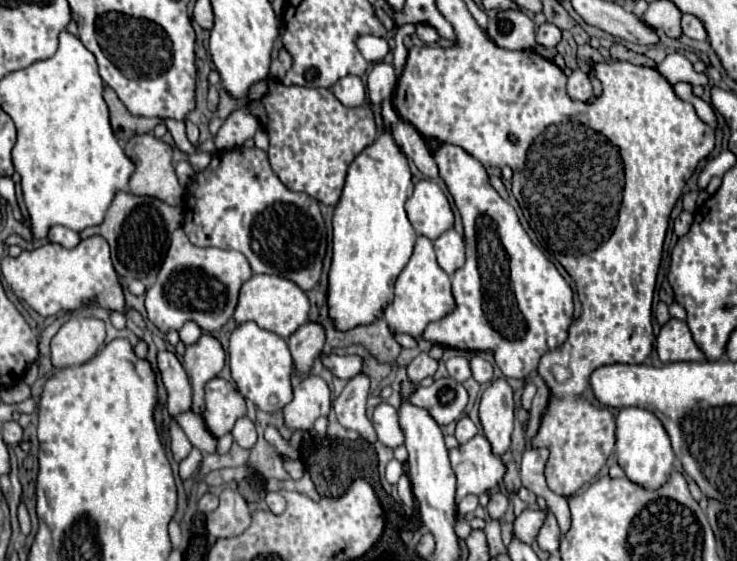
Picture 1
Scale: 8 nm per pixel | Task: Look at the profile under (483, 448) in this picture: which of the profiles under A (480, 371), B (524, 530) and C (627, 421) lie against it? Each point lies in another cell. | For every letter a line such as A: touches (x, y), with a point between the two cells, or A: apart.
A: apart
B: apart
C: apart

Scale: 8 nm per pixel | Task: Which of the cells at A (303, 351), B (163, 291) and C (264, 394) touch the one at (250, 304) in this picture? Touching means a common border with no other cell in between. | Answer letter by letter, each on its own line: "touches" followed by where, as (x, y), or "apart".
A: touches (297, 329)
B: touches (238, 295)
C: touches (263, 328)

